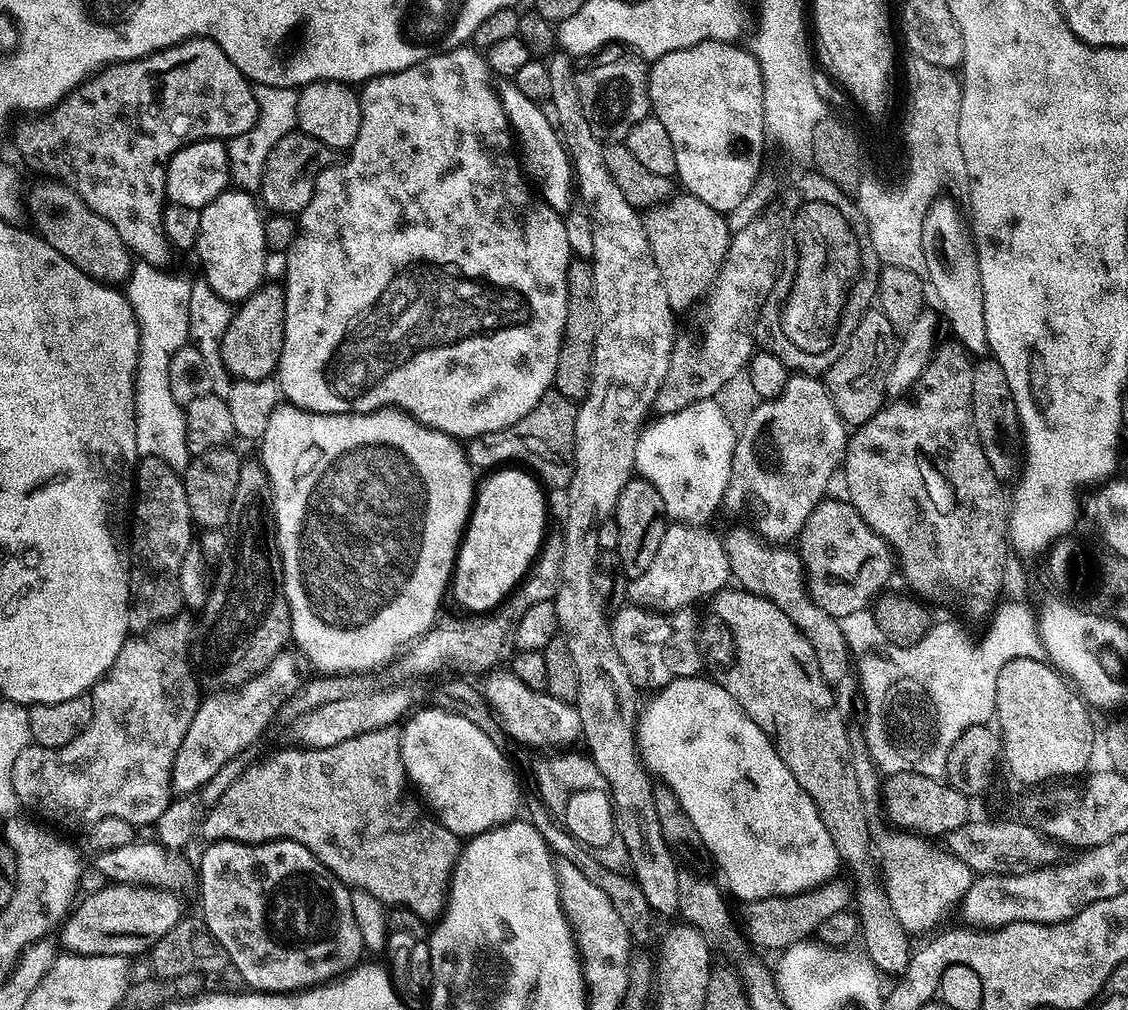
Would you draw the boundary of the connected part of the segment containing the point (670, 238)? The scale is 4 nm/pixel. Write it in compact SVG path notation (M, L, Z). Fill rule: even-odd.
M687 194L673 195L660 204L653 205L645 213L644 229L648 235L650 250L654 254L654 262L658 266L662 282L668 280L664 289L673 310L688 308L701 299L696 292L684 292L684 288L680 288L680 292L672 292L672 288L676 288L676 280L692 280L692 284L700 284L704 293L711 288L727 254L730 229L725 220L725 213L706 206L702 198ZM700 248L704 248L708 264L700 264L700 260L696 260L696 264L688 264L684 256L688 256L688 252L692 252L692 256L700 256Z

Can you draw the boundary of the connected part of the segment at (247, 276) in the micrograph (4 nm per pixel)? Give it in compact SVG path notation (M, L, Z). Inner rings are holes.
M225 190L222 194L218 194L218 198L214 198L214 202L199 209L200 228L196 231L194 252L204 256L200 260L201 266L204 267L202 276L217 295L227 302L243 302L266 280L266 276L264 276L265 217L260 216L261 209L251 191L232 191ZM208 256L244 256L244 264L212 264L212 260Z

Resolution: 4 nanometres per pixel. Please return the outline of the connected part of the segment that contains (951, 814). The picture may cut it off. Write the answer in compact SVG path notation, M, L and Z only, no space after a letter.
M903 772L887 777L884 784L884 804L888 807L889 816L901 829L913 834L922 833L928 836L943 837L958 830L970 820L968 814L969 797L954 790L943 779L935 776L923 776L913 772Z

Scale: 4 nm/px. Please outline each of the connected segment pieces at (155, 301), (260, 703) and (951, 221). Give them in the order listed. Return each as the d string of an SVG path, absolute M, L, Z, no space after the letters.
M172 270L144 271L148 272L133 271L126 284L127 298L132 304L137 322L140 323L140 353L136 359L136 451L140 456L162 458L162 462L170 465L175 472L183 473L190 459L188 427L184 417L185 409L178 402L174 402L174 394L170 394L170 358L174 358L176 351L190 340L188 323L191 283L175 276Z
M280 654L270 663L265 666L261 672L257 672L250 676L247 680L243 681L243 684L239 688L225 688L220 692L216 692L208 697L208 695L201 701L199 707L196 708L195 716L191 720L190 728L186 732L186 737L182 740L182 745L178 748L178 754L175 755L175 764L172 767L172 786L173 789L180 794L190 794L199 791L200 787L210 780L225 765L226 762L237 759L248 746L252 745L266 730L273 718L279 715L281 706L290 699L297 692L302 683L302 676L298 674L298 668L292 657L286 656L287 654Z
M942 194L928 207L922 224L922 246L925 256L926 278L946 310L946 316L957 343L976 358L989 353L985 328L985 295L982 294L981 272L975 245L962 220L955 202Z

